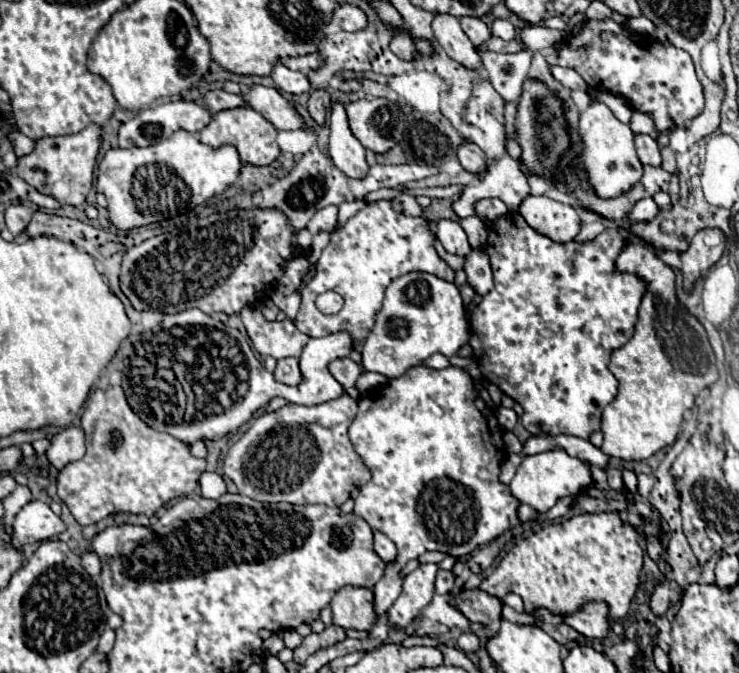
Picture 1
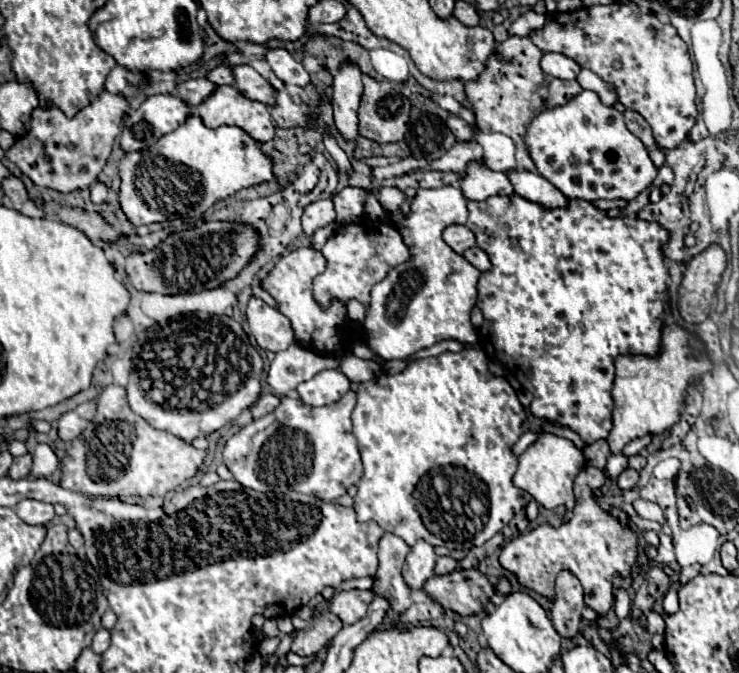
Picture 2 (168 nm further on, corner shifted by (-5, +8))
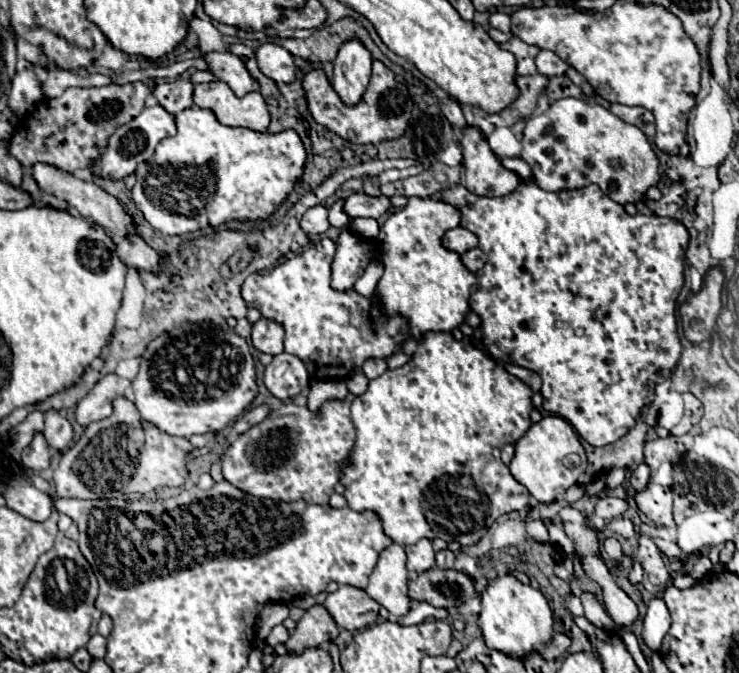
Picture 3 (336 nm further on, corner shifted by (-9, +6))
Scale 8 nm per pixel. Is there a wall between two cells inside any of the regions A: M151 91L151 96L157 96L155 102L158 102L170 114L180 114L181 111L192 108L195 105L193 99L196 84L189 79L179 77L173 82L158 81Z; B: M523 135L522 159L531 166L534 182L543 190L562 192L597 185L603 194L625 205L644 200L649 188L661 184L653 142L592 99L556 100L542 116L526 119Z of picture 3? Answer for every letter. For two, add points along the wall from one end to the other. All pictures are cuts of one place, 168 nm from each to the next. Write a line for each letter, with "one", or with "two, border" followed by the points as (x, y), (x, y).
A: one
B: one

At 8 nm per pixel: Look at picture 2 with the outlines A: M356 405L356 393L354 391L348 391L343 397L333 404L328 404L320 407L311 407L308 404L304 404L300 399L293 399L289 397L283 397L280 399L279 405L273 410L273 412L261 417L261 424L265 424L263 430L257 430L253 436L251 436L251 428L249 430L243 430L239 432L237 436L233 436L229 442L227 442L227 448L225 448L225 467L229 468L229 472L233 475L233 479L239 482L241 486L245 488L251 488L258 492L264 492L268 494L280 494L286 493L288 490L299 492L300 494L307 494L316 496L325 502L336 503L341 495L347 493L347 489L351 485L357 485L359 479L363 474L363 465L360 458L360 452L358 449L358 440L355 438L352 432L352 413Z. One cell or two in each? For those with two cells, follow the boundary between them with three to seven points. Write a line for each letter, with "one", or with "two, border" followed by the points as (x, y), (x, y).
A: one

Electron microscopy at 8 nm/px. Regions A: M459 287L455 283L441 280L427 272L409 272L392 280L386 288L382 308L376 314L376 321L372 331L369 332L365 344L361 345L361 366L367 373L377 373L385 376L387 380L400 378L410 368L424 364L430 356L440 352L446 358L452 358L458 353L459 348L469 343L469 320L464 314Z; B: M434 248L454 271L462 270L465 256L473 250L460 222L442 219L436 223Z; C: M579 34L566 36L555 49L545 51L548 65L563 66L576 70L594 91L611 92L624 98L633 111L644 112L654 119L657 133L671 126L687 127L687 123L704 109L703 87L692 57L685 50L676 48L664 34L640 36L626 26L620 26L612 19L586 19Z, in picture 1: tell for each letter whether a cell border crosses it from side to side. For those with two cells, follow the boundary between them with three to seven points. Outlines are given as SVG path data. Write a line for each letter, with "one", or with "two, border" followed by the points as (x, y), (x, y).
A: one
B: two, border (437, 237), (444, 249), (451, 254), (455, 253), (464, 257)
C: one

